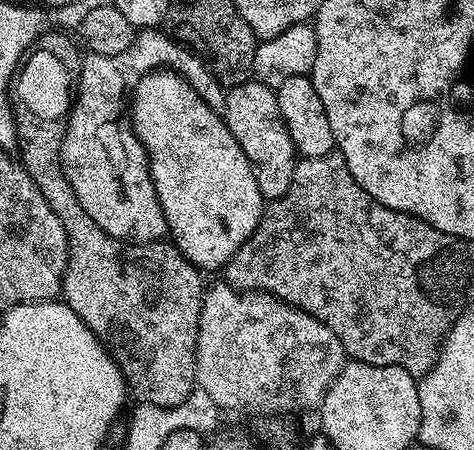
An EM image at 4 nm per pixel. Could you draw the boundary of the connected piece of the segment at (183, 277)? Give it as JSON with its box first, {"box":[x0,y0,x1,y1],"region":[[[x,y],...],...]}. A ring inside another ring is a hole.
{"box":[22,159,206,404],"region":[[[60,159],[22,166],[50,209],[58,213],[58,221],[68,234],[68,264],[60,286],[63,302],[103,343],[141,404],[182,404],[197,388],[196,342],[206,290],[200,268],[175,245],[164,241],[125,245],[94,225],[90,213],[82,209],[74,189],[70,189]]]}

